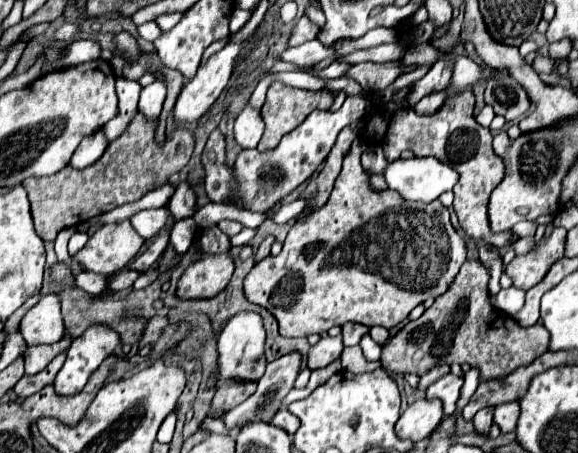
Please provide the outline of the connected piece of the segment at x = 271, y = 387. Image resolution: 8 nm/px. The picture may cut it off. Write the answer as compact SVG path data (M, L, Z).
M299 353L283 355L281 359L271 361L267 365L263 379L257 383L257 391L239 407L223 415L223 421L231 429L231 435L239 433L237 425L247 425L253 421L269 421L277 413L281 399L293 389L299 365L301 365Z

